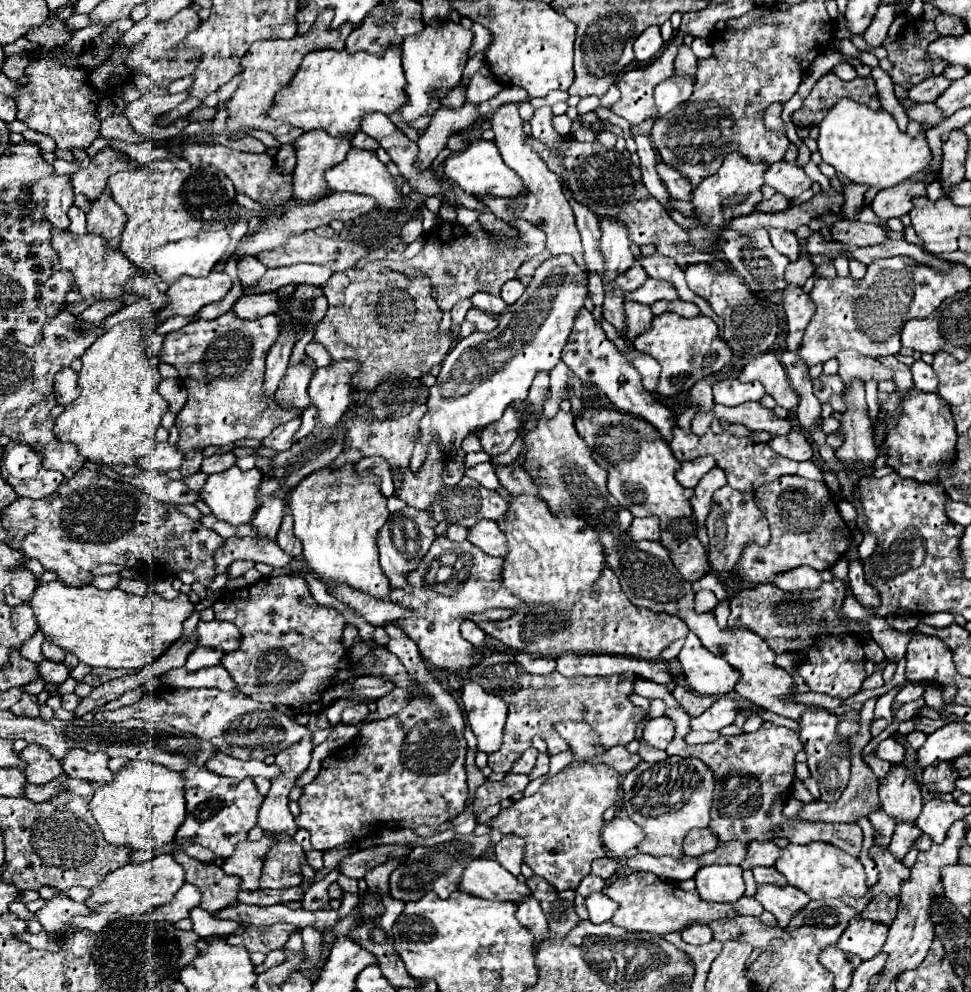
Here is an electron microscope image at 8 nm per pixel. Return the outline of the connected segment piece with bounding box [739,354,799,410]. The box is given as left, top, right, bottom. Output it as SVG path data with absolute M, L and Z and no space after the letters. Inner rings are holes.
M761 354L751 358L739 374L741 382L755 382L759 380L765 386L765 392L775 398L779 406L785 410L793 410L799 404L799 396L795 388L789 384L785 376L785 368L773 354Z

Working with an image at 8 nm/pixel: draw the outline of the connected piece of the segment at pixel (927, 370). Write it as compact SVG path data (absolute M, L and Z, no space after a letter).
M917 360L911 366L913 372L913 382L915 388L921 392L937 392L937 374L933 372L933 368L929 364L925 364L923 360Z

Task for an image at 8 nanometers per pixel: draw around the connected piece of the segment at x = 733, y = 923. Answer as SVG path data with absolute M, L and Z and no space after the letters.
M735 916L733 920L713 920L709 922L709 928L713 930L715 940L727 940L727 938L743 938L753 948L761 948L763 952L769 948L771 938L785 938L787 934L775 926L763 926L759 918L755 916Z

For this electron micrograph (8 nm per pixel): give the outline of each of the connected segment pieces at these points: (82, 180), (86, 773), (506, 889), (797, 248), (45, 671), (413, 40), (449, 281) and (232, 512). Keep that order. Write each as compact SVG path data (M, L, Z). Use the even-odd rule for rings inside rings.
M103 148L95 154L93 162L87 168L81 168L71 176L73 190L75 194L85 194L89 200L95 200L105 190L109 176L125 168L133 168L135 164L137 162L129 160L125 154L113 148Z
M71 750L63 758L63 772L69 778L81 778L89 782L113 782L115 772L109 768L105 754L91 754L85 750Z
M475 858L469 862L459 880L459 890L485 900L517 902L529 894L527 884L519 882L497 860Z
M769 228L769 236L771 236L773 246L775 246L781 254L785 254L791 262L799 258L799 254L801 254L801 244L799 244L799 240L795 238L793 232L785 232L785 230L781 230L781 228Z
M41 662L41 664L37 664L37 670L39 670L39 678L45 684L61 684L69 676L67 666L57 664L57 662Z
M453 22L443 24L443 28L425 28L421 34L405 38L401 46L403 70L407 76L407 102L401 108L401 118L405 124L411 124L419 116L423 116L431 102L443 100L455 86L459 86L471 40L473 32Z
M441 220L425 236L423 248L415 258L405 262L387 262L387 266L407 276L427 276L431 282L433 300L443 312L449 312L455 302L467 300L475 292L499 294L503 282L515 278L517 268L525 260L545 250L545 232L541 232L541 228L531 226L527 220L511 220L509 226L517 230L519 244L509 246L509 240L501 236L489 236L489 232L485 232L479 222L473 222L471 226L461 226L457 222Z
M231 466L225 472L211 474L201 490L201 500L211 508L213 516L225 520L233 526L247 524L257 510L255 490L263 474L253 468L243 472L237 466Z

